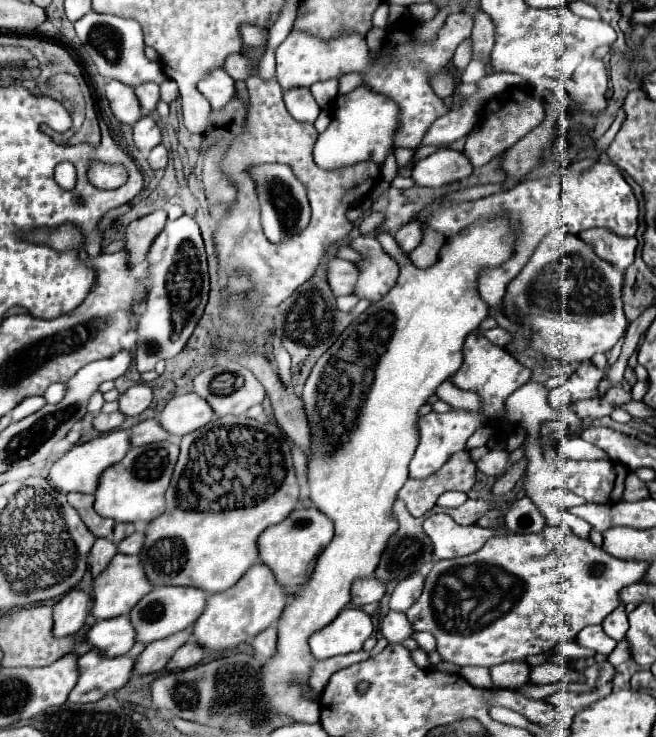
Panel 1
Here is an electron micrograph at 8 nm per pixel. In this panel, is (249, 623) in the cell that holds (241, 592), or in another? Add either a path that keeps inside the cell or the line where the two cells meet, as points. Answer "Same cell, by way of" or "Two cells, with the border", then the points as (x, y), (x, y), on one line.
Same cell, by way of (247, 608)

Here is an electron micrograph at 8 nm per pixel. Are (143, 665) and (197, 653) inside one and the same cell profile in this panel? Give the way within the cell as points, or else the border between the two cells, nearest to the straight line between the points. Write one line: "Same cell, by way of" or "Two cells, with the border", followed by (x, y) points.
Two cells, with the border (164, 672), (165, 666), (169, 663), (171, 656), (173, 656), (173, 654), (175, 654), (175, 652), (181, 646), (183, 646), (183, 644), (192, 641)

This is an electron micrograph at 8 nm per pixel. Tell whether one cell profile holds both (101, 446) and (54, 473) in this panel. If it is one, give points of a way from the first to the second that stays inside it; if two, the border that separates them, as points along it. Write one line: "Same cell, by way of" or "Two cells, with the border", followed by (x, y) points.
Same cell, by way of (77, 470)

